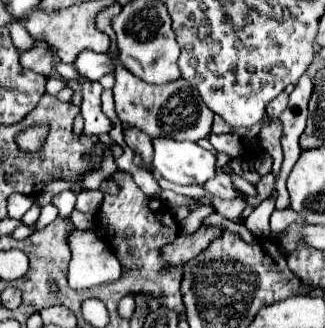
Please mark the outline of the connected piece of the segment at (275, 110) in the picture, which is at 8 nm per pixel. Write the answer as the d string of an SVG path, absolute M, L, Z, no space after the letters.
M280 93L276 99L272 99L270 103L268 103L268 115L270 117L280 117L280 113L286 109L286 105L288 105L288 93Z

